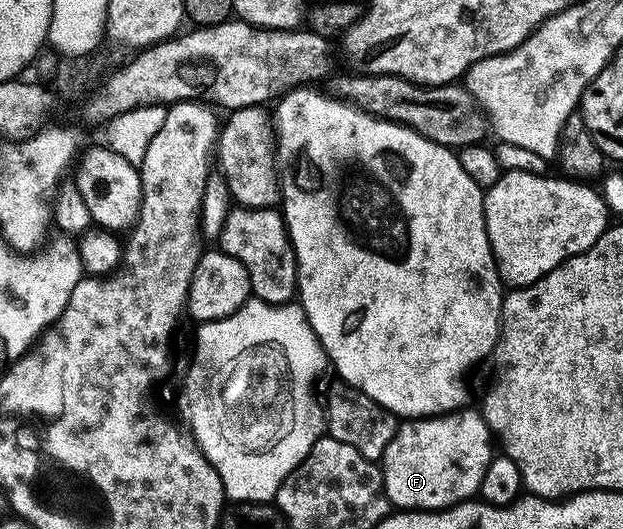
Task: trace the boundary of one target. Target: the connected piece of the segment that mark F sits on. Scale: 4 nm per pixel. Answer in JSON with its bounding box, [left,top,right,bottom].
[380,409,492,511]

